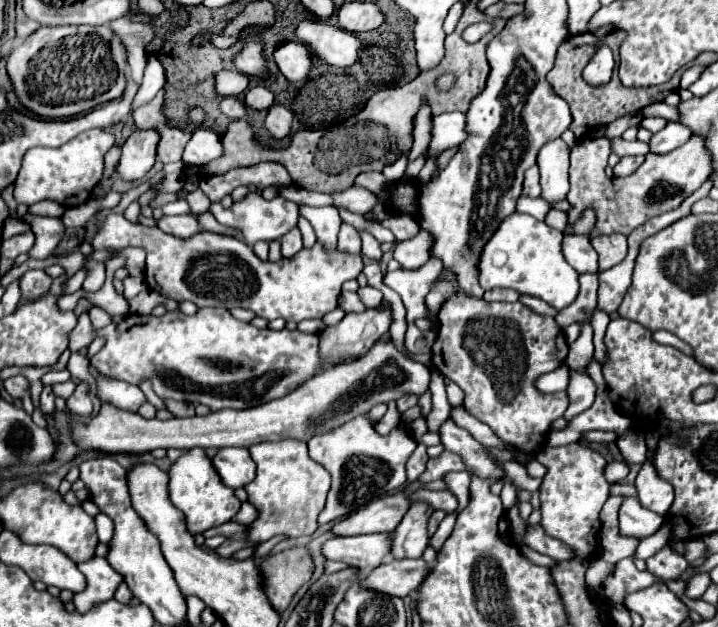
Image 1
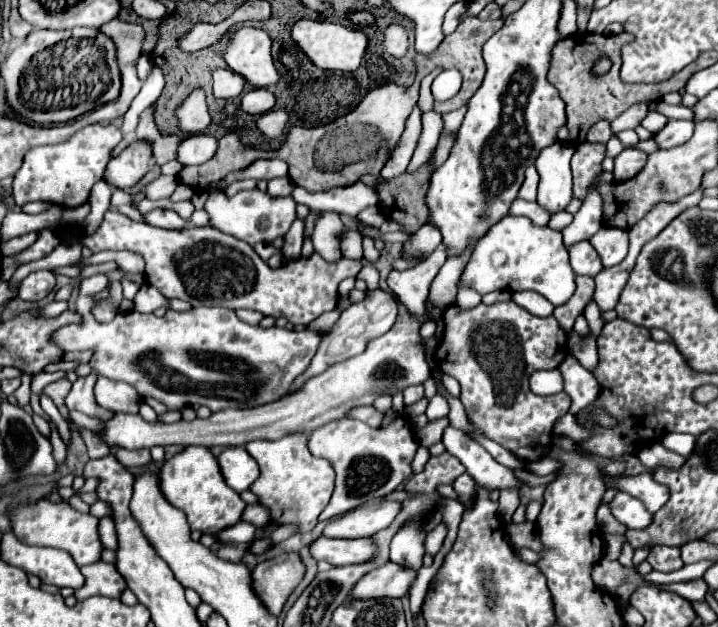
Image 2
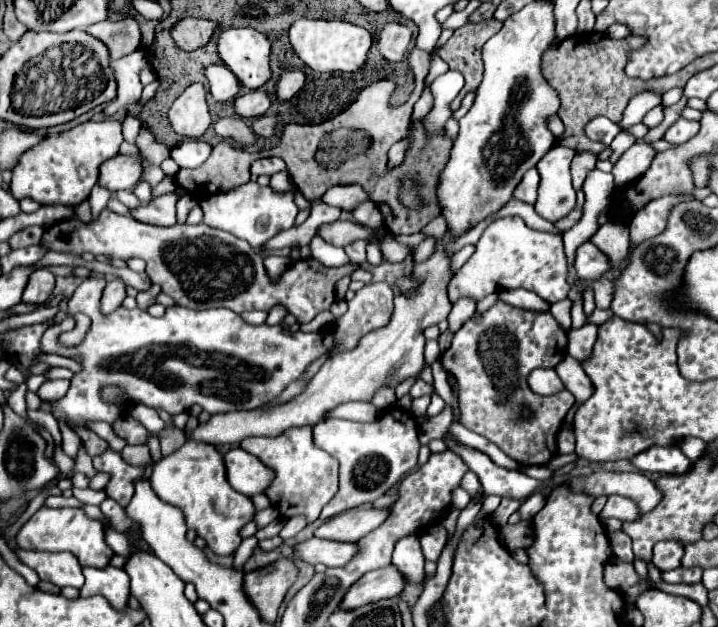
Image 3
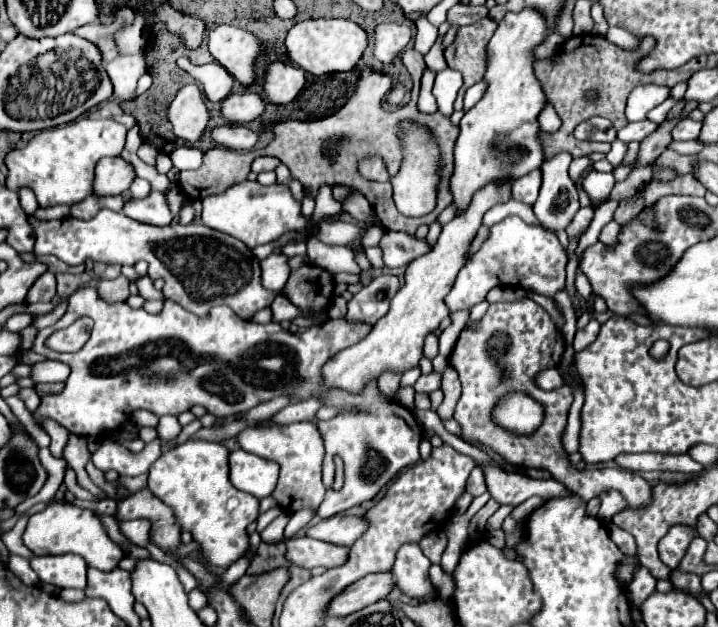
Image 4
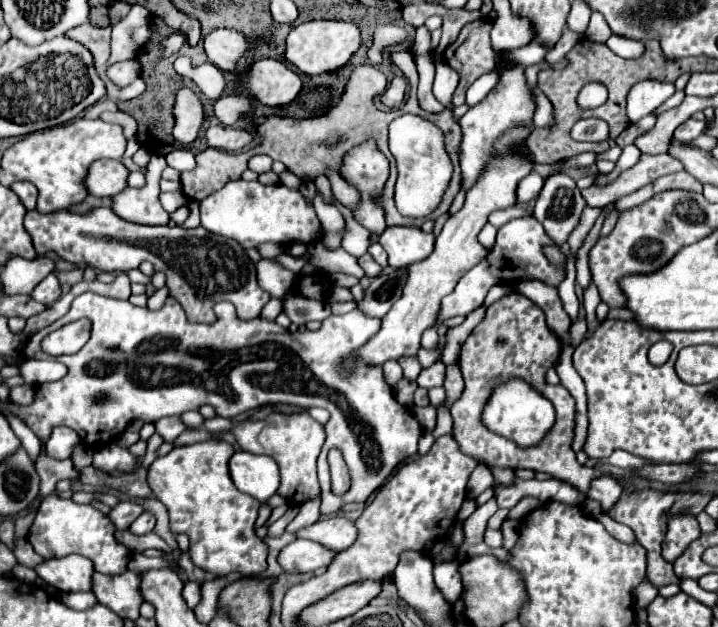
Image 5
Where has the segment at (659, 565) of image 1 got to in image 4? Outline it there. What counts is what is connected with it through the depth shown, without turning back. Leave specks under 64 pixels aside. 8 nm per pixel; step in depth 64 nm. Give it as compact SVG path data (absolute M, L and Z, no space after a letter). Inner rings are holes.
M676 524L668 530L668 534L660 540L658 544L658 552L660 552L660 560L670 566L676 568L688 548L688 544L696 538L696 530L692 526L684 526L684 524Z

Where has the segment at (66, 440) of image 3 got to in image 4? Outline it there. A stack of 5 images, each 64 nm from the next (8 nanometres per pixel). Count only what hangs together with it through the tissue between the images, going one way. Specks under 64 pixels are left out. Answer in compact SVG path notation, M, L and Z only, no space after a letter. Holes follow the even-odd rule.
M71 434L67 445L63 451L63 457L72 468L74 468L76 478L84 489L90 490L98 500L108 498L106 492L102 492L98 486L94 486L85 471L86 464L91 460L92 454L88 452L88 442L86 438Z

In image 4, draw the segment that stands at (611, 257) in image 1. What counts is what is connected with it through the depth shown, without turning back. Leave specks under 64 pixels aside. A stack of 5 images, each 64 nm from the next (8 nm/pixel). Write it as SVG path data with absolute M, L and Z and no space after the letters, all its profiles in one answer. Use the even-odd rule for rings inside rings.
M610 222L610 224L606 224L604 228L602 228L602 232L600 232L600 242L614 242L616 240L616 234L620 232L620 224L614 224L614 222Z

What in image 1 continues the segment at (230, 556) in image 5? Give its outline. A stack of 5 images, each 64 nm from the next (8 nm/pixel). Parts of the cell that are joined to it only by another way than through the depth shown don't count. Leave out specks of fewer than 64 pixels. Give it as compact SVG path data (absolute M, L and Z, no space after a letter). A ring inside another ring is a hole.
M192 448L184 452L176 462L172 462L168 478L170 500L178 510L184 512L190 534L202 534L214 526L230 522L242 506L242 502L234 496L234 490L222 484L222 478L216 474L216 468L202 448Z

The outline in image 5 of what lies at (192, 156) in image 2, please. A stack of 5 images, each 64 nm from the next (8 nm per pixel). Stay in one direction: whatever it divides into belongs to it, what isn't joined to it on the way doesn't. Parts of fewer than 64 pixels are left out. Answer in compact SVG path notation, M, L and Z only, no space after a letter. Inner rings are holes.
M174 150L166 156L166 162L168 162L168 166L172 166L178 172L192 170L194 168L194 154L188 150Z

